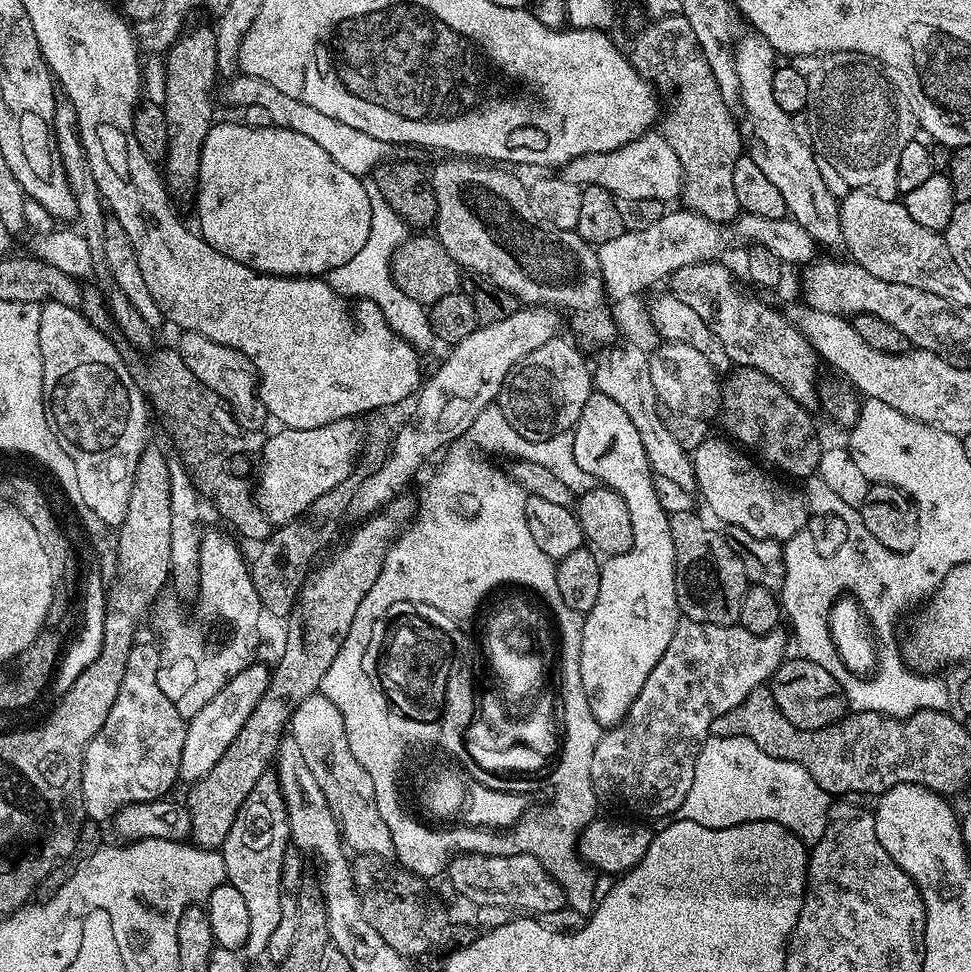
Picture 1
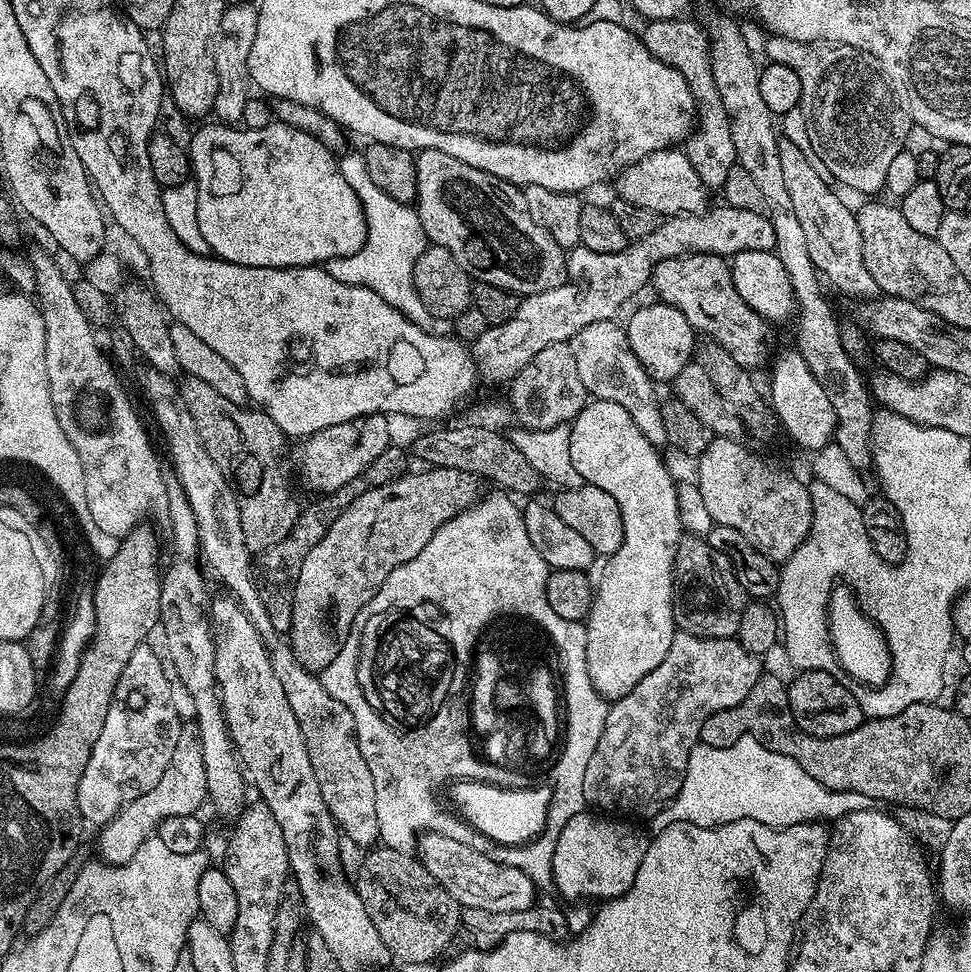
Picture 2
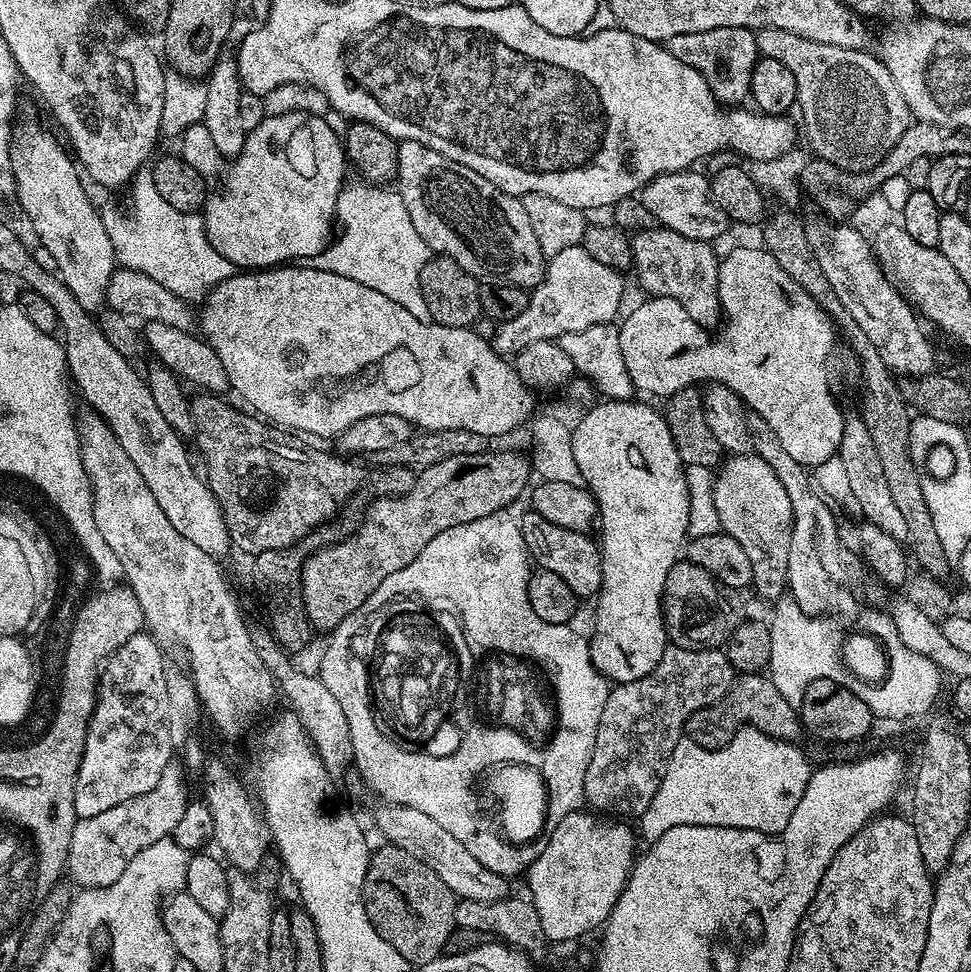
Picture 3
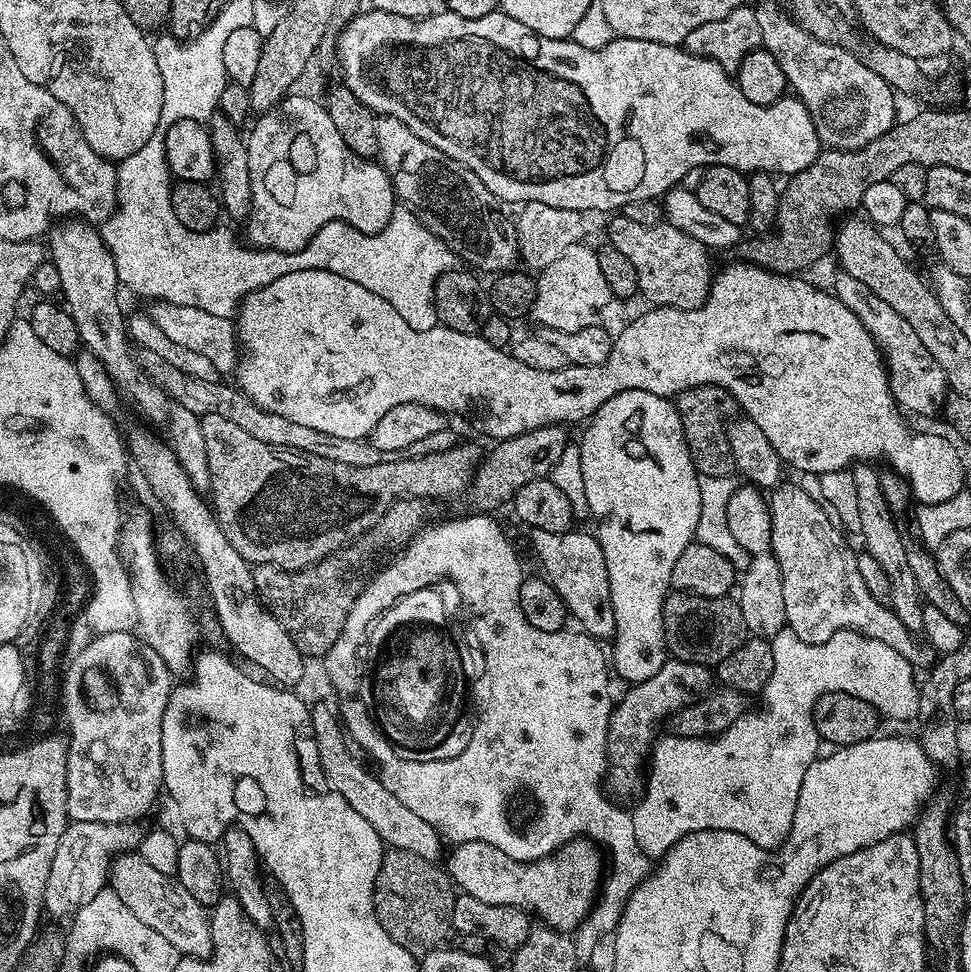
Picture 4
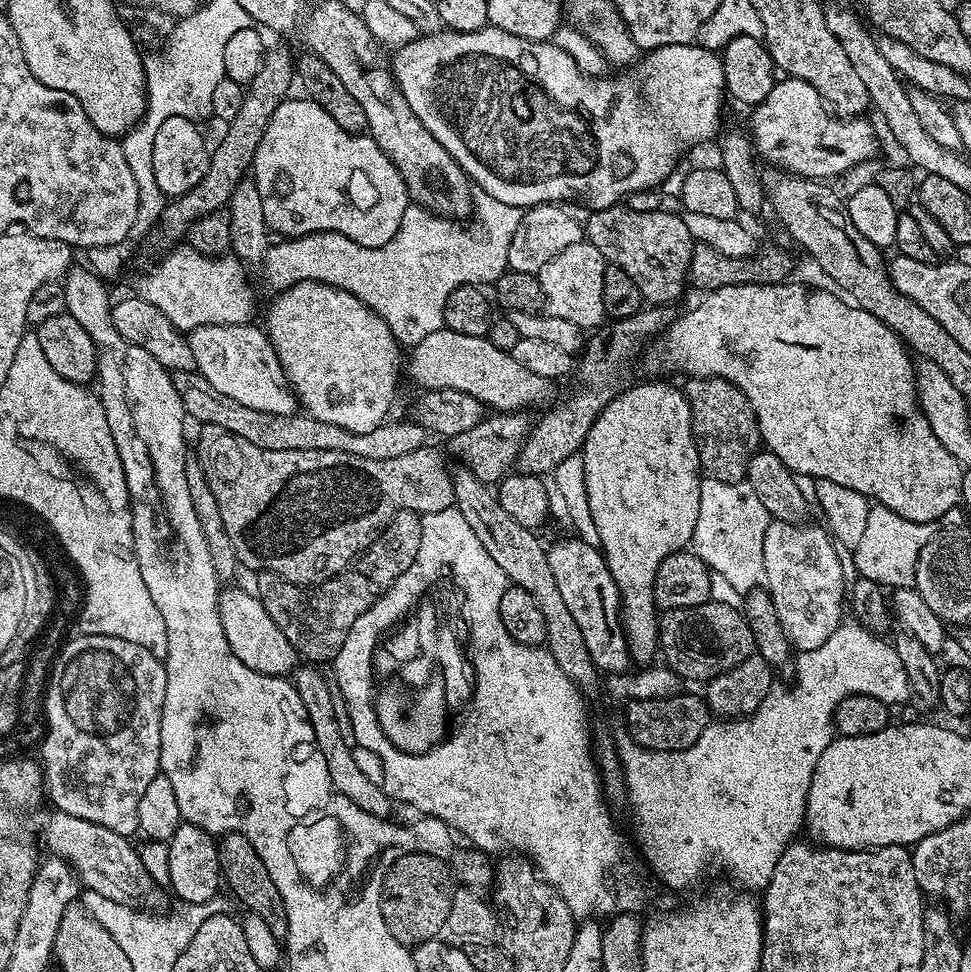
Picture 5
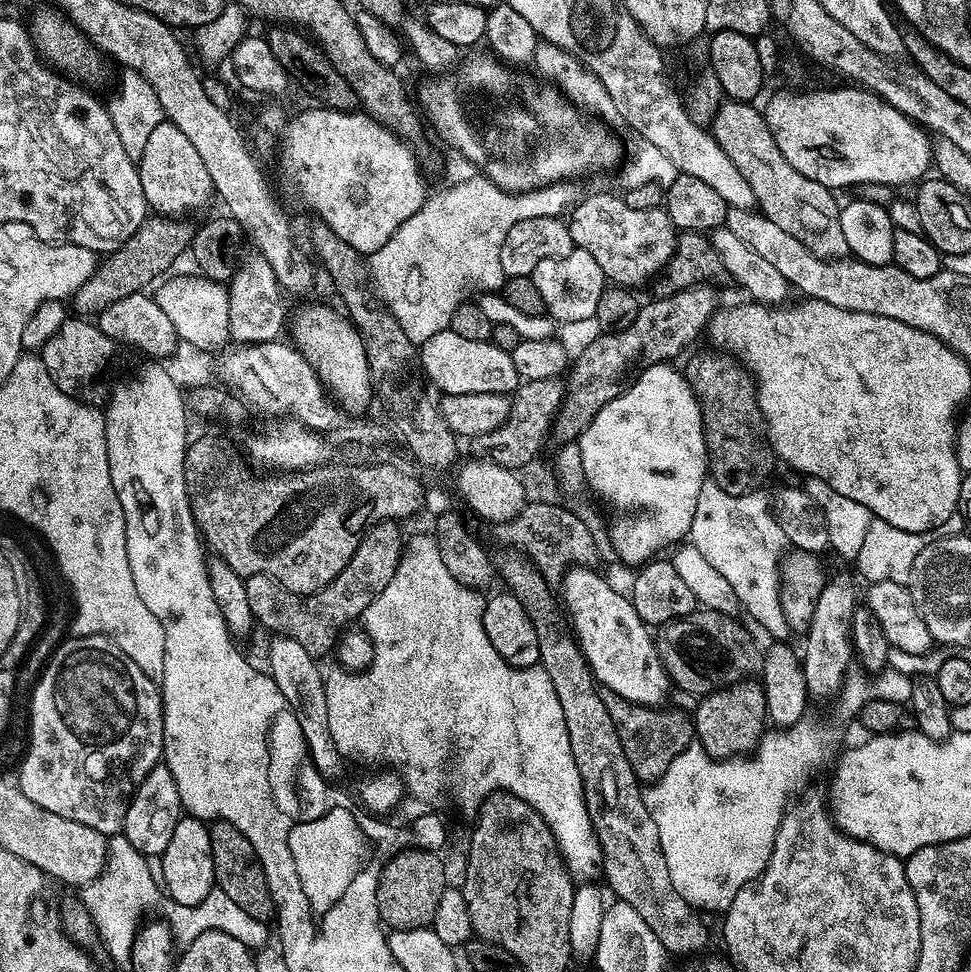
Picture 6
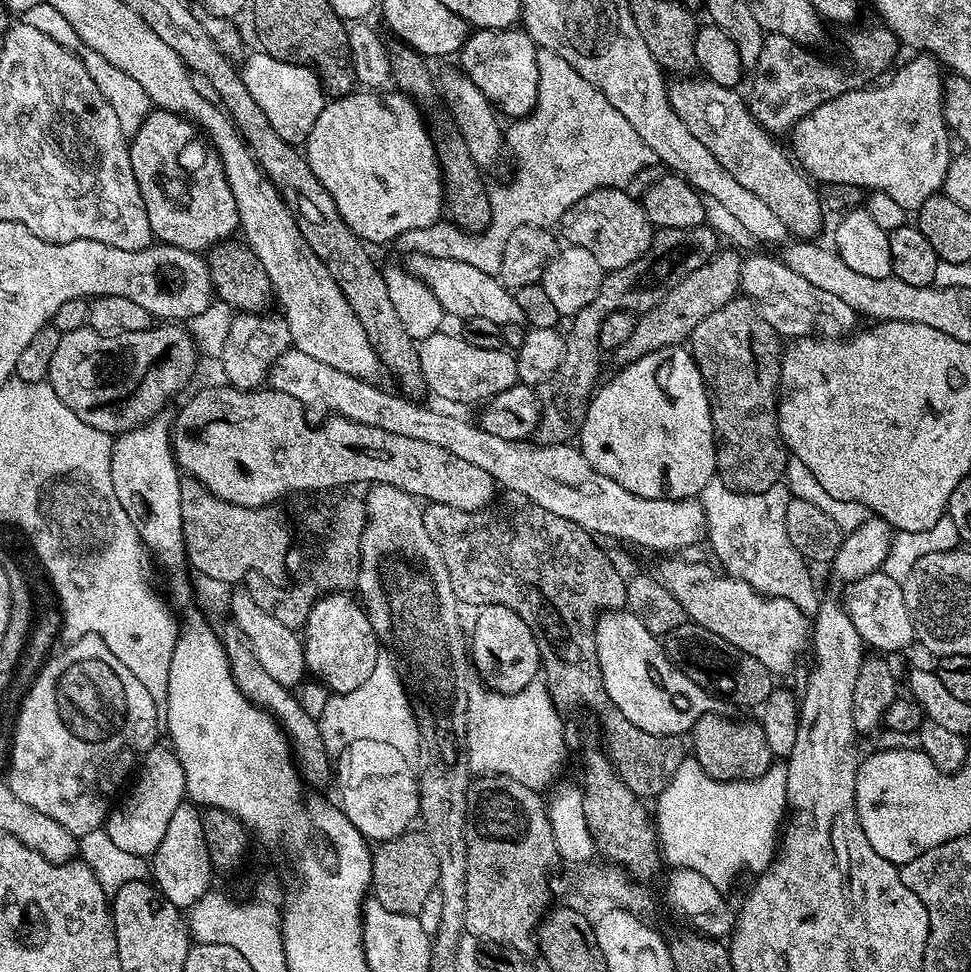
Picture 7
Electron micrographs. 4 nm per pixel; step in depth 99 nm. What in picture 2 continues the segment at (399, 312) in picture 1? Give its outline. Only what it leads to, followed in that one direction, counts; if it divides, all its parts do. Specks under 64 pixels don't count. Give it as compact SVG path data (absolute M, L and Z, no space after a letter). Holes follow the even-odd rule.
M363 151L347 152L339 157L340 173L346 178L346 182L350 182L354 194L358 194L360 204L364 208L364 221L368 224L368 237L362 250L337 260L329 260L326 265L328 273L343 284L374 290L381 298L386 298L386 302L394 306L394 310L403 312L415 324L427 325L430 317L422 298L416 293L412 273L426 247L420 216L415 207L390 198L390 194L374 186L374 181L366 170Z

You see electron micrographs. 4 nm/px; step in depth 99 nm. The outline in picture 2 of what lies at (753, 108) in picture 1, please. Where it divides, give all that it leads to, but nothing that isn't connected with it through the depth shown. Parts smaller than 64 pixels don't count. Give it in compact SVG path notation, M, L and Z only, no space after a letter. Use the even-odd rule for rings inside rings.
M781 139L778 158L782 162L782 178L786 181L786 190L794 202L798 226L802 226L806 233L810 262L814 262L821 277L829 285L832 283L840 292L875 293L877 286L870 270L866 270L862 254L862 236L858 230L855 211L844 205L843 198L835 192L837 189L829 183L825 173L814 163L813 157L805 149L804 152L794 141Z

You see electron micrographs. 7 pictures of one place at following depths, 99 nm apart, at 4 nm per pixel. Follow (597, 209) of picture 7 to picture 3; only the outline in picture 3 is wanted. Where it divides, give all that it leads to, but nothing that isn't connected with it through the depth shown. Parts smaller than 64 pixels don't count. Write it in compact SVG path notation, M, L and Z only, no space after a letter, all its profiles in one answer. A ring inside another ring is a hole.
M657 226L635 233L631 242L632 268L649 297L674 298L694 322L706 329L715 329L721 323L720 265L718 255L712 249L715 247L709 241L682 238L682 234L674 230Z

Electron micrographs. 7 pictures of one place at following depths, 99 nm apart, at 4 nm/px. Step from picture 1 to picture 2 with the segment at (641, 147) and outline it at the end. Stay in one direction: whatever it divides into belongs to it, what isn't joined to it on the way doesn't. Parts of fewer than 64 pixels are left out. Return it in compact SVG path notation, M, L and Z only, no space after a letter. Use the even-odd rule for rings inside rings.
M679 147L664 148L660 152L642 158L637 164L624 168L615 177L615 195L634 206L646 206L646 210L654 210L662 218L679 216L690 212L699 212L710 196L702 178L698 178L698 170L690 166L690 158Z

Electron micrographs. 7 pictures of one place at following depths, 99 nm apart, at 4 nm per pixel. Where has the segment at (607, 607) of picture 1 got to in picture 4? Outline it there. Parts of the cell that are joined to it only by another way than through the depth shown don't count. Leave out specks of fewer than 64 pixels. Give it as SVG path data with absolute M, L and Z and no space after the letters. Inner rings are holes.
M622 390L610 398L610 402L603 404L591 420L587 421L584 437L578 440L582 460L583 485L586 490L586 502L591 519L596 519L594 535L600 541L602 554L606 558L606 570L610 578L610 602L614 606L614 626L616 634L610 641L610 664L622 679L628 680L629 685L642 682L646 678L654 678L658 670L662 670L666 659L666 645L664 642L664 599L670 595L672 588L672 571L674 562L682 555L682 550L696 540L699 515L702 514L702 497L699 494L700 473L696 471L694 462L690 458L690 450L686 446L686 438L682 430L682 418L678 414L675 403L669 397L650 394L646 390Z

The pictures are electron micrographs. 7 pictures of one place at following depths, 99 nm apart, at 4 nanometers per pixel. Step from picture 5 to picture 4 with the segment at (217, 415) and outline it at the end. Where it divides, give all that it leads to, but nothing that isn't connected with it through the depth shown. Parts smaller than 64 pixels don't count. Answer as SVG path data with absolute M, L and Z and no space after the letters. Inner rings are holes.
M136 348L135 354L139 368L168 394L173 403L185 406L190 413L199 416L204 416L206 413L219 414L222 418L236 423L242 430L245 430L246 434L261 439L267 445L309 453L311 456L327 458L330 462L345 463L346 466L376 466L386 462L415 460L426 454L444 453L448 449L455 448L460 440L451 428L444 427L437 433L430 434L429 437L422 438L419 442L414 442L413 445L404 450L380 450L367 439L335 437L332 434L311 429L310 426L299 425L298 422L293 422L290 418L283 418L280 414L262 410L239 387L224 384L219 379L203 381L202 378L191 377L189 374L183 373L182 370L175 369L166 358L145 348Z

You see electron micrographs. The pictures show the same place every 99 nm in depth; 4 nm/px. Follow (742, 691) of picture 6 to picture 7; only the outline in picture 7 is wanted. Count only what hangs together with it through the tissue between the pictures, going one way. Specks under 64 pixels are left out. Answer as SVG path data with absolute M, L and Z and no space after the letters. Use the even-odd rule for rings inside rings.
M707 712L698 722L694 722L690 733L690 748L694 751L694 759L706 770L706 774L715 780L753 780L766 770L770 770L774 757L767 745L763 726L755 719L731 720L720 712Z

